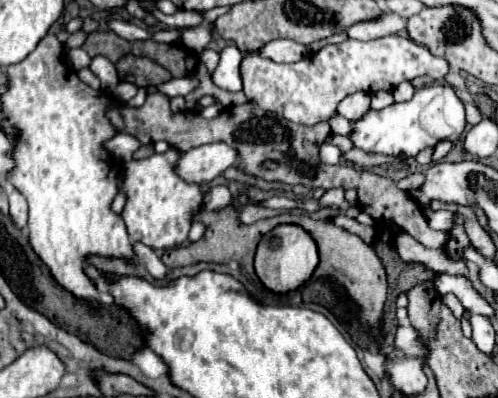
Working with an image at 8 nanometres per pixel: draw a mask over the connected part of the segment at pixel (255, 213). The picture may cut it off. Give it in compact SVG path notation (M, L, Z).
M248 204L244 208L240 208L240 220L244 224L252 224L256 220L262 220L262 218L270 218L270 216L276 216L278 210L270 210L270 208L264 208L264 206L258 206L258 204Z

